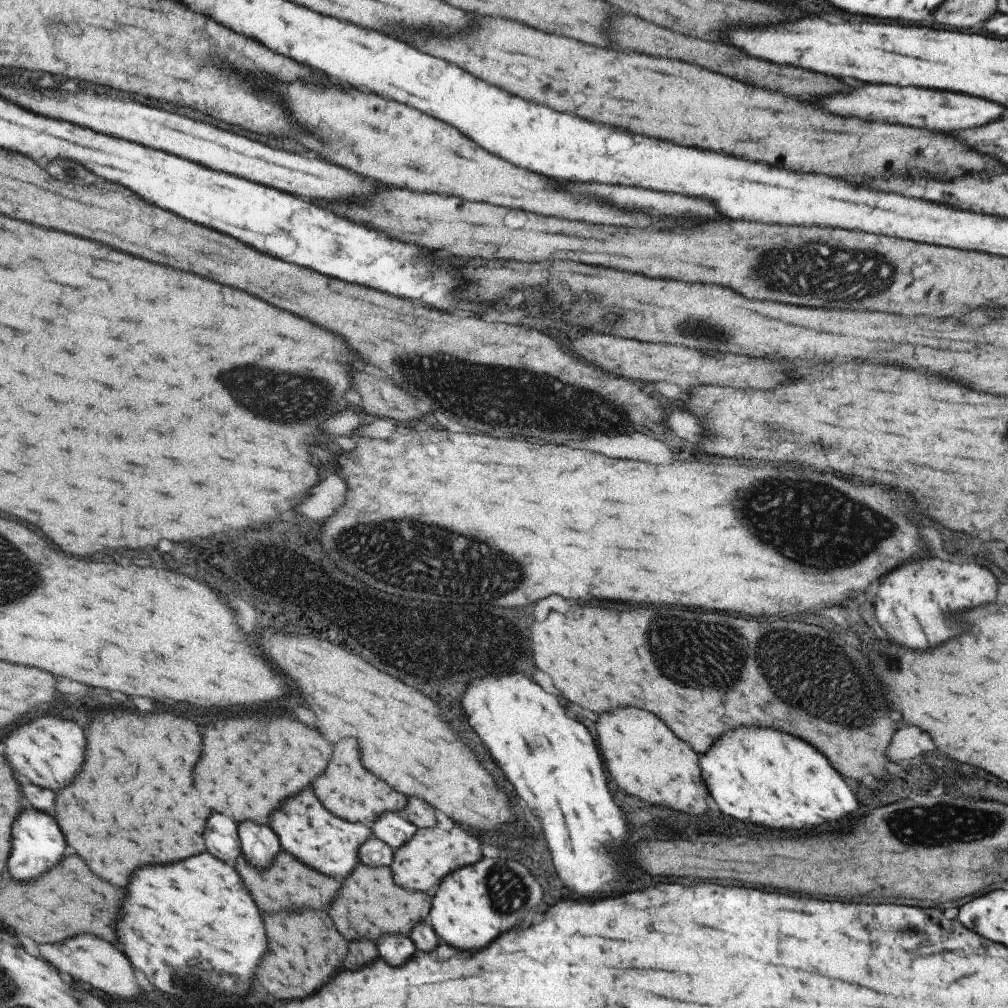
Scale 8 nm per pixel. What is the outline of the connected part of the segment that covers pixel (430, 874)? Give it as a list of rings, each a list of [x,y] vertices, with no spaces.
[[[453,826],[449,832],[441,828],[416,828],[415,834],[403,846],[392,851],[393,862],[389,870],[393,882],[405,890],[428,894],[441,882],[441,878],[451,874],[453,870],[471,866],[481,860],[479,842],[457,826]]]

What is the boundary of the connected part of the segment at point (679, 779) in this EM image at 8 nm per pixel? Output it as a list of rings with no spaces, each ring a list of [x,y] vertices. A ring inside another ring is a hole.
[[[623,708],[611,714],[601,714],[595,730],[605,770],[623,792],[645,804],[663,806],[687,816],[702,816],[709,811],[707,788],[699,772],[697,754],[689,744],[675,738],[659,718],[637,708]]]

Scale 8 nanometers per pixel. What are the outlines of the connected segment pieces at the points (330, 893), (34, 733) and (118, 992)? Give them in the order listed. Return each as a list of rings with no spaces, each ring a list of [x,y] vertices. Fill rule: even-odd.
[[[279,850],[275,854],[275,860],[267,870],[257,870],[257,868],[249,866],[249,862],[245,862],[241,852],[231,865],[239,874],[247,892],[251,894],[251,900],[255,902],[255,906],[265,913],[289,910],[289,912],[301,914],[305,908],[319,908],[319,910],[327,911],[327,906],[333,902],[333,898],[337,896],[339,886],[341,886],[339,880],[334,880],[332,877],[301,864],[285,850]]]
[[[41,716],[29,724],[19,726],[3,740],[3,754],[11,768],[25,778],[29,784],[47,790],[61,790],[63,786],[71,784],[83,764],[85,752],[85,736],[77,724],[71,720],[61,720],[57,716]]]
[[[77,934],[73,938],[65,938],[63,942],[36,944],[37,954],[49,960],[58,972],[81,983],[91,984],[93,988],[105,992],[105,994],[125,1000],[125,1002],[137,1002],[141,998],[141,990],[135,982],[135,976],[131,974],[129,959],[116,945],[109,944],[93,934]]]

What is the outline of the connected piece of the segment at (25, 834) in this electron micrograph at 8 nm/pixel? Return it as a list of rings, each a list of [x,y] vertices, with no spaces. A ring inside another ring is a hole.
[[[23,810],[19,818],[13,822],[11,828],[11,840],[13,840],[13,852],[7,860],[7,874],[17,882],[31,882],[39,878],[43,872],[49,872],[65,858],[65,838],[59,832],[57,824],[51,820],[51,816],[41,814],[37,810]]]

